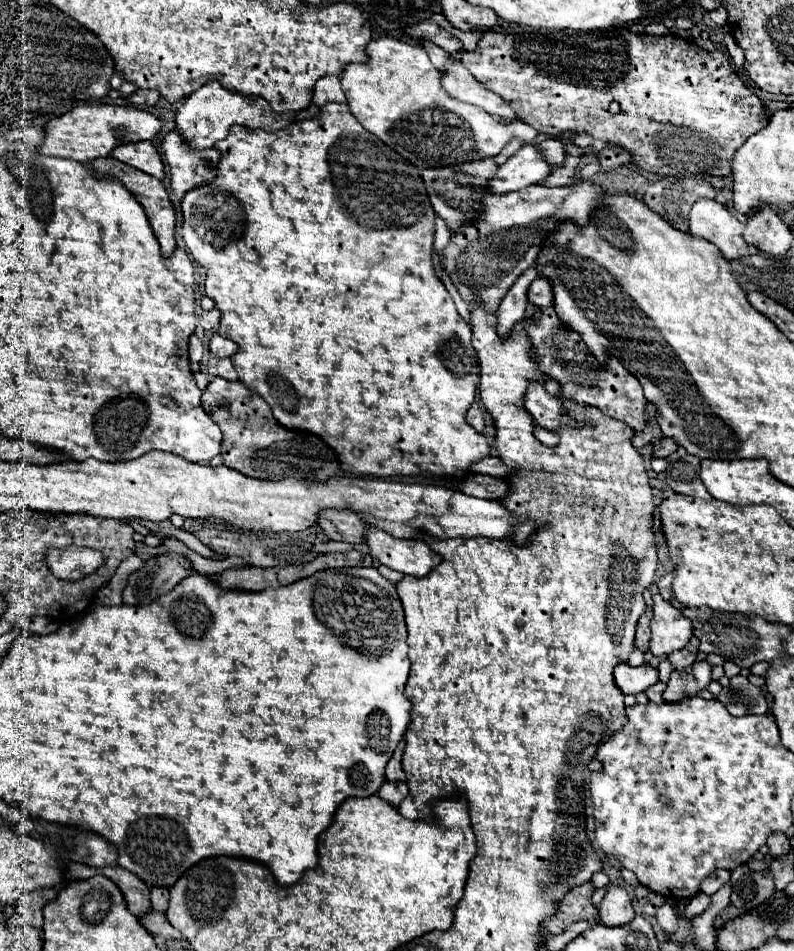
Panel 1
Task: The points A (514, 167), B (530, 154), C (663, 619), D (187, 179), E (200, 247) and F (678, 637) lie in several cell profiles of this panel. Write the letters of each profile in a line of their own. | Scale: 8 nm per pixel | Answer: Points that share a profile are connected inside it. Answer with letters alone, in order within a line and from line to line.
A B
C F
D
E

